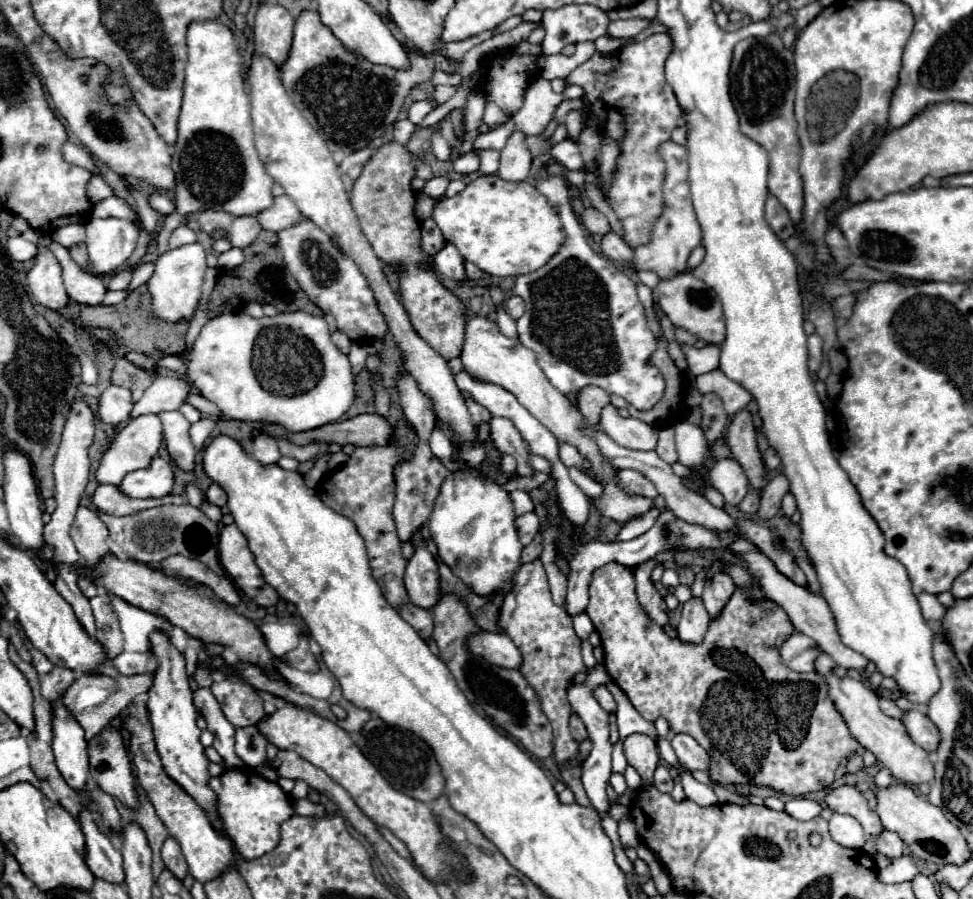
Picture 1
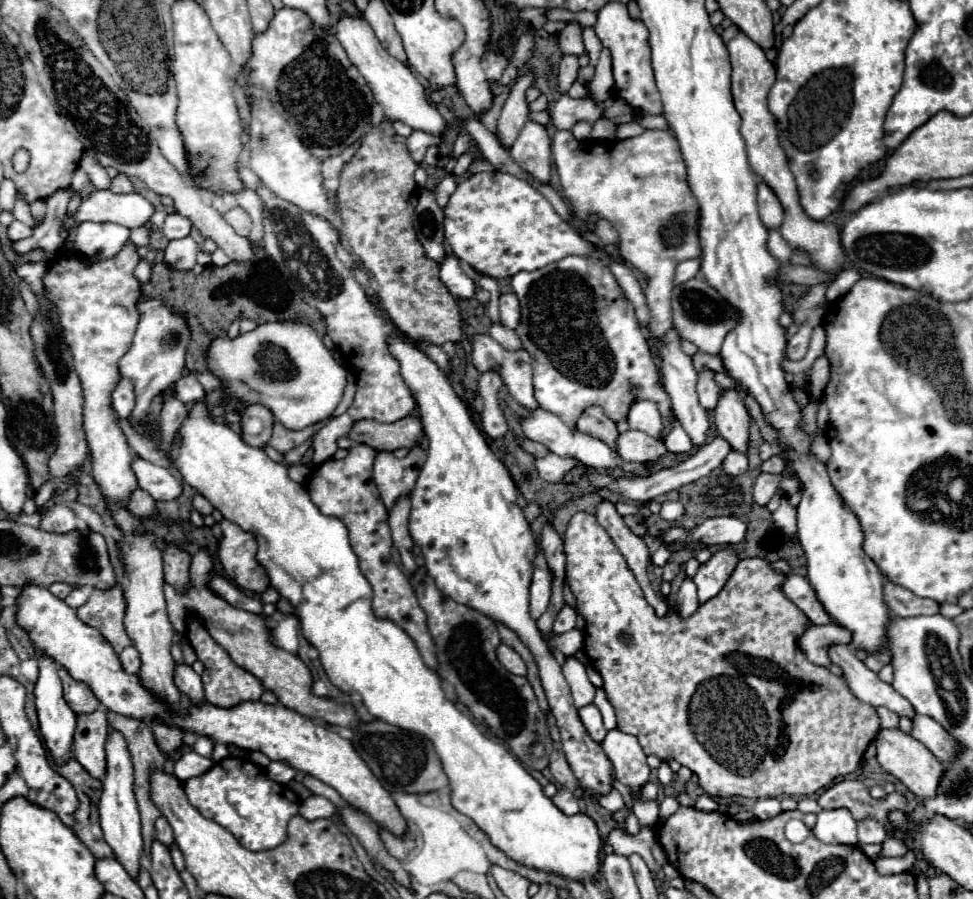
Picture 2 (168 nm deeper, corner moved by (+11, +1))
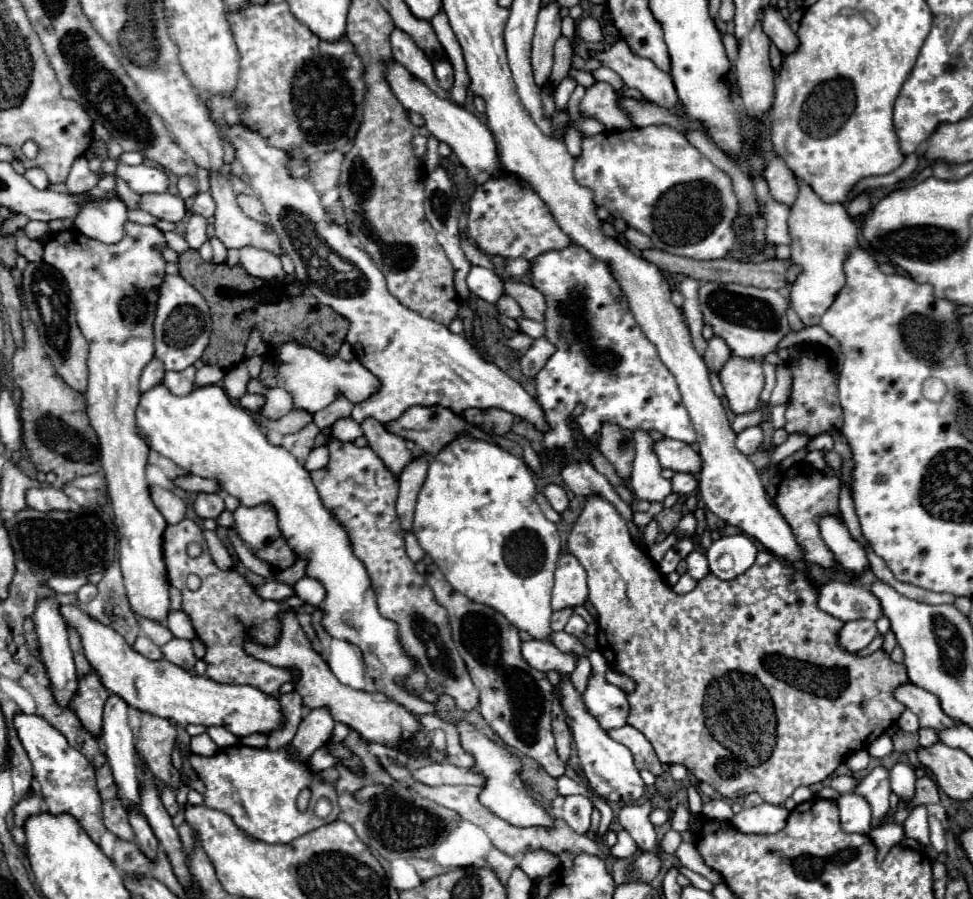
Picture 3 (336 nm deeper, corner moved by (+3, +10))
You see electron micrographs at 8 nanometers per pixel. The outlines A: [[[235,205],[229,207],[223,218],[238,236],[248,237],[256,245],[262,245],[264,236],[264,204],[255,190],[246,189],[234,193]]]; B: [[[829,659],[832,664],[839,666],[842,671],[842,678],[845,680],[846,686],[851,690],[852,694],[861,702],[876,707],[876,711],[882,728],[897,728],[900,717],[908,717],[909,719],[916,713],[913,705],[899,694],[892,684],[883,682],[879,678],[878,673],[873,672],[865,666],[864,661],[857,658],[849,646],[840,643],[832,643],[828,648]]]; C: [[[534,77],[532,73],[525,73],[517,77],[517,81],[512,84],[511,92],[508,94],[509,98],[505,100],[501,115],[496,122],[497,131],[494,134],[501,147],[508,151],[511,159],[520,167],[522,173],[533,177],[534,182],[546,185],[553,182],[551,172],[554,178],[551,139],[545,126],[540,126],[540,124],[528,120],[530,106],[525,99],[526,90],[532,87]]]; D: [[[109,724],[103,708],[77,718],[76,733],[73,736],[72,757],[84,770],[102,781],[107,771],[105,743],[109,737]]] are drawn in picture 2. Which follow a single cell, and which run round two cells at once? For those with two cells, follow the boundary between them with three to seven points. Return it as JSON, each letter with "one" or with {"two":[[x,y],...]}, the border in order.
{"A":{"two":[[234,205],[241,207],[251,220],[248,237]]},"B":{"two":[[876,707],[883,705],[894,711],[899,717]]},"C":{"two":[[527,118],[518,135],[508,151]]},"D":"one"}

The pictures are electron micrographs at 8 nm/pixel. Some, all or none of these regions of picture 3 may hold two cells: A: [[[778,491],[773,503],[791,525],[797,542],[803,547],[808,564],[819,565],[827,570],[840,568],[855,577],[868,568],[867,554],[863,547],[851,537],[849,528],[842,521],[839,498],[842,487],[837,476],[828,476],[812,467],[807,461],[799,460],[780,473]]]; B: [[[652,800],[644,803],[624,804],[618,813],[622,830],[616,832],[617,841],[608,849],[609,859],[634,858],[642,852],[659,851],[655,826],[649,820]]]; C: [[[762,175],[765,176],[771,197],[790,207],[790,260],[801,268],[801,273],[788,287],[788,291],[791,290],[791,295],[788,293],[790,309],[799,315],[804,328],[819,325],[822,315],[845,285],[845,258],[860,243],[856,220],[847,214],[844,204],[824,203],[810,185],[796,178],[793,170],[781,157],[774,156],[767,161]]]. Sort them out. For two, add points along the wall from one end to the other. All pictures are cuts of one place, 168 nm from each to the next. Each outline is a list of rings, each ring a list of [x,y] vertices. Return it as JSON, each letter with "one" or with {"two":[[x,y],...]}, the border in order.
{"A":{"two":[[840,518],[836,515],[828,514],[818,522],[821,537],[840,567]]},"B":{"two":[[622,829],[628,833],[641,852]]},"C":{"two":[[798,179],[798,193],[790,208]]}}

